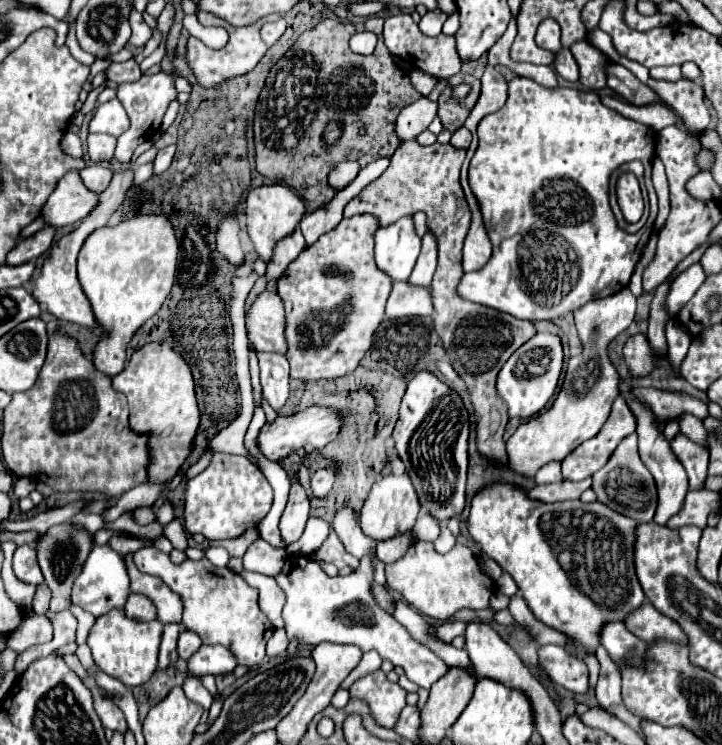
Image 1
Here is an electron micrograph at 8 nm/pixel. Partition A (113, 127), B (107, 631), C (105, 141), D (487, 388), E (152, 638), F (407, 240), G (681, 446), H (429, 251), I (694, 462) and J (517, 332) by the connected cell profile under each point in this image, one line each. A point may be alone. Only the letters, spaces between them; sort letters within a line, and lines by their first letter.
A
B E
C
D J
F
G I
H

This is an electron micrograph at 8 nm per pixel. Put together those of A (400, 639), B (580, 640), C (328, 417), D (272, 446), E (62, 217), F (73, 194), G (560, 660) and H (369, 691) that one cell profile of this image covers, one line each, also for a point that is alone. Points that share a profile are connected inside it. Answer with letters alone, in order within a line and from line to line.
A
B
C D
E F
G
H

